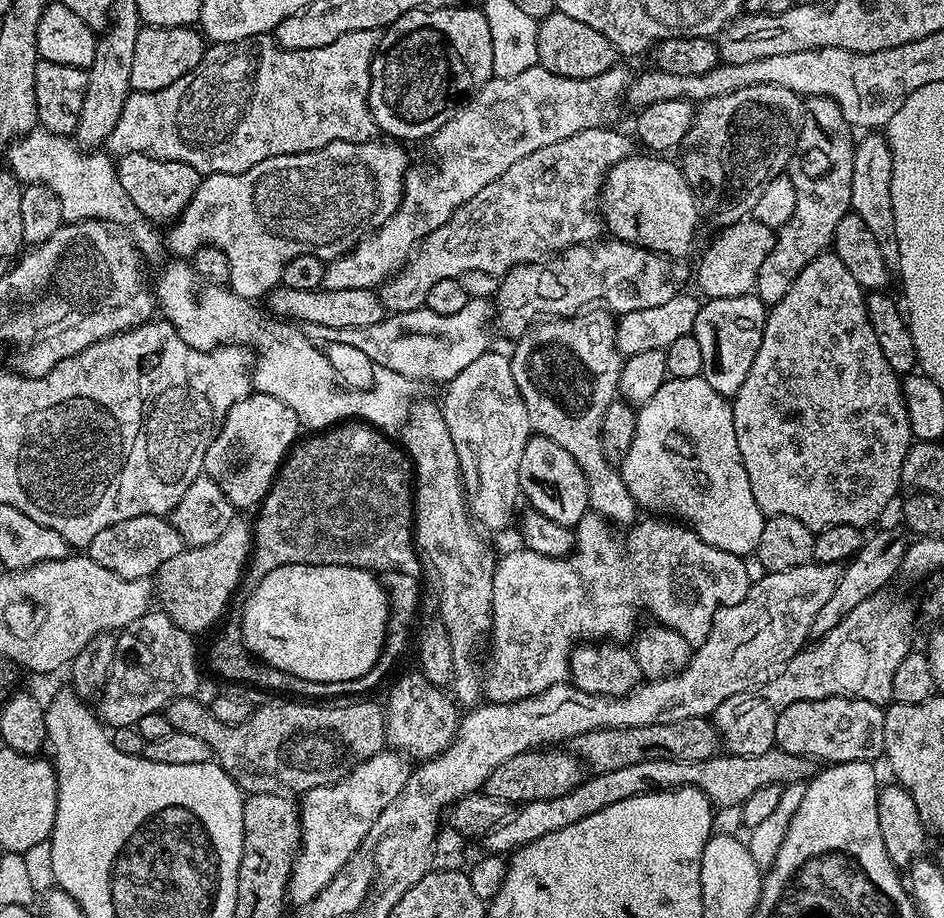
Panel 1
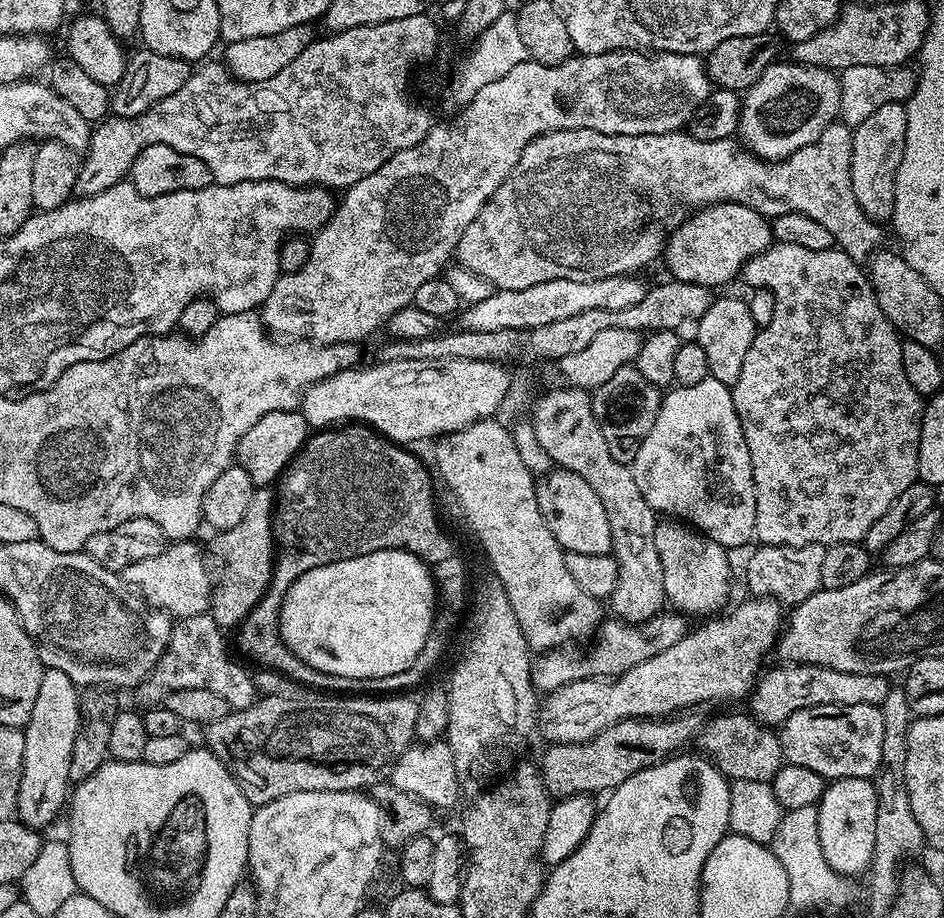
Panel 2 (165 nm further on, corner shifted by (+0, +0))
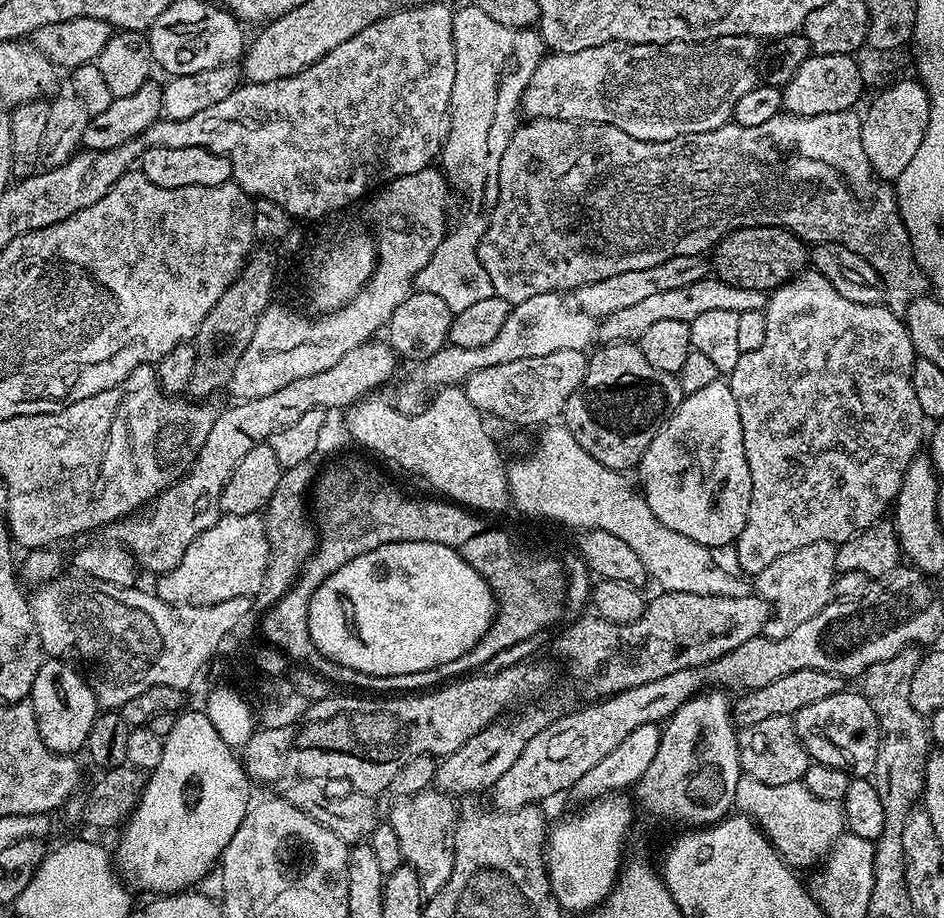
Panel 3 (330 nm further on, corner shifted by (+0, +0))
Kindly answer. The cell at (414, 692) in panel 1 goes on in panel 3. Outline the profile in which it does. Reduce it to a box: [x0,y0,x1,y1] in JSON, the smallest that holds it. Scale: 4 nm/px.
[386,790,458,897]

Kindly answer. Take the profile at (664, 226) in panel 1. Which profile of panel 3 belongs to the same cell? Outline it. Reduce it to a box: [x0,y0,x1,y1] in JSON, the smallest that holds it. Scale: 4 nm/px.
[710,228,810,293]

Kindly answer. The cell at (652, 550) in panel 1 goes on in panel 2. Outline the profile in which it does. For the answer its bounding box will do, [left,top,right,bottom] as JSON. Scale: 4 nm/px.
[654,522,734,618]

